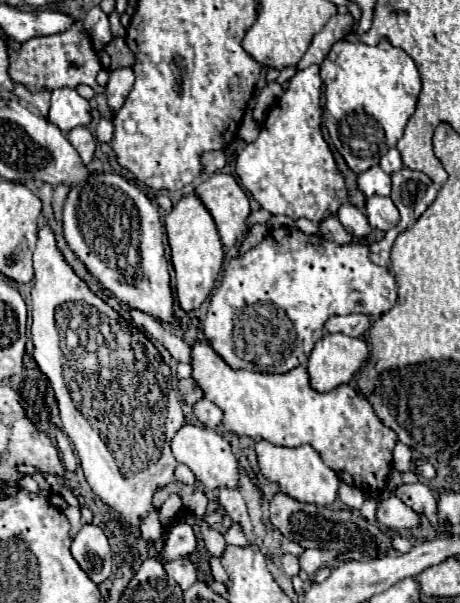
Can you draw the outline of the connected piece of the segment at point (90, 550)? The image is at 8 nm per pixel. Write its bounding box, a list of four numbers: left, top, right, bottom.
[72,525,112,583]

